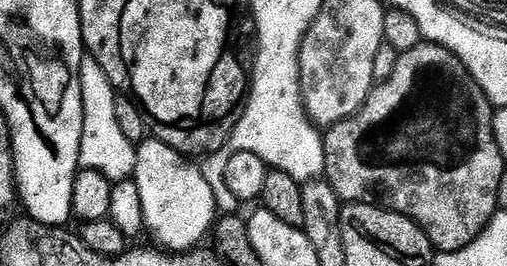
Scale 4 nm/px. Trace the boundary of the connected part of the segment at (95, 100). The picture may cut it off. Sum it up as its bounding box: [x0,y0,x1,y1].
[79,59,136,181]

